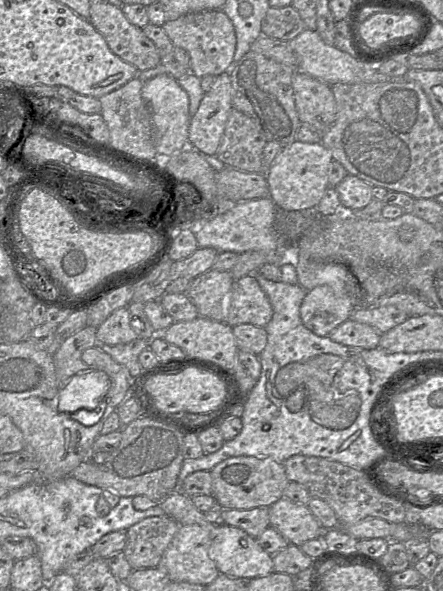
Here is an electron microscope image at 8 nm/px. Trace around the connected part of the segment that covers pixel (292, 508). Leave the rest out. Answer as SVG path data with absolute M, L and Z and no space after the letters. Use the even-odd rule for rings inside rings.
M285 497L269 506L269 521L289 544L299 547L308 540L322 538L324 532L307 505Z

